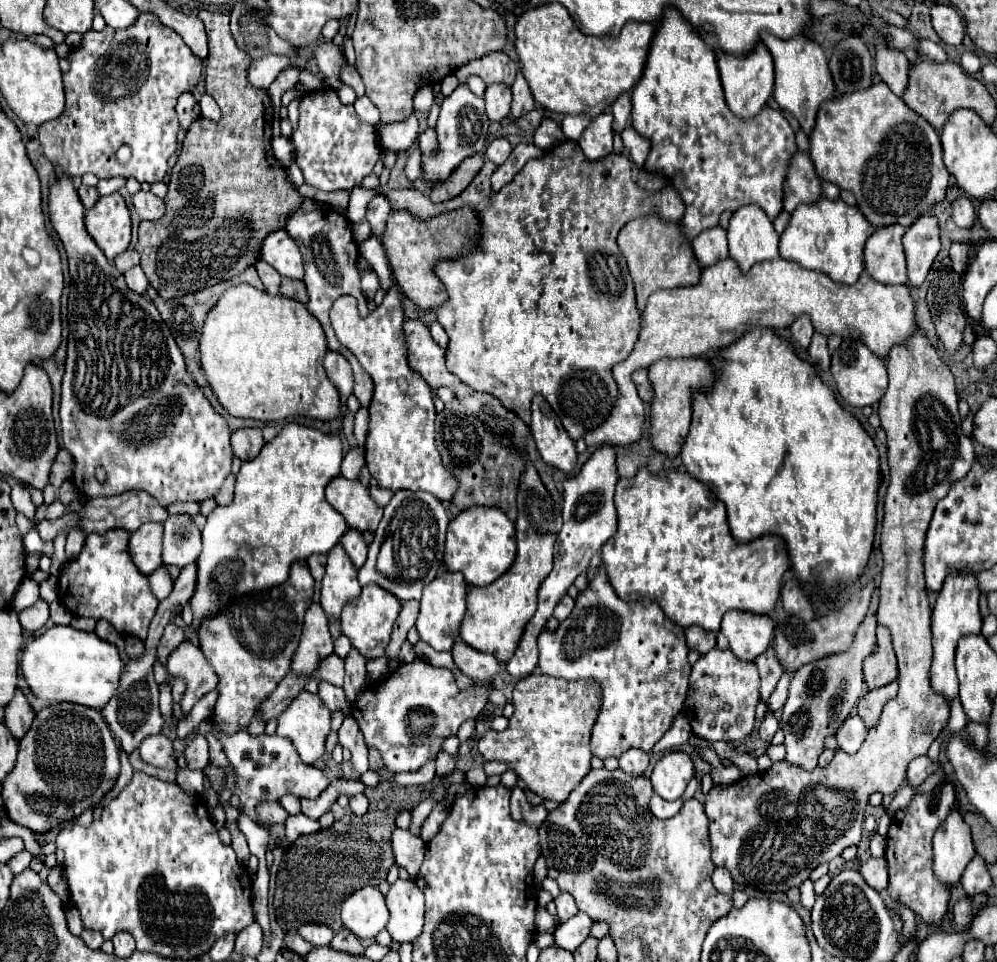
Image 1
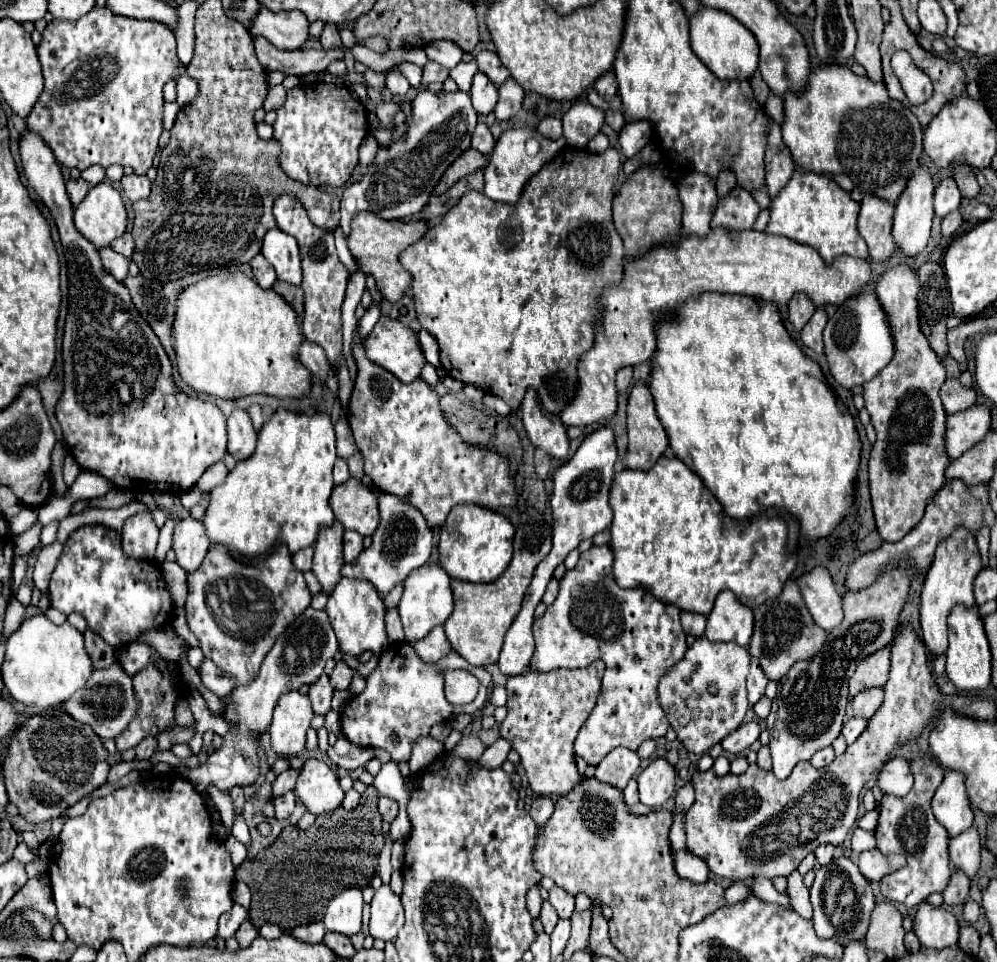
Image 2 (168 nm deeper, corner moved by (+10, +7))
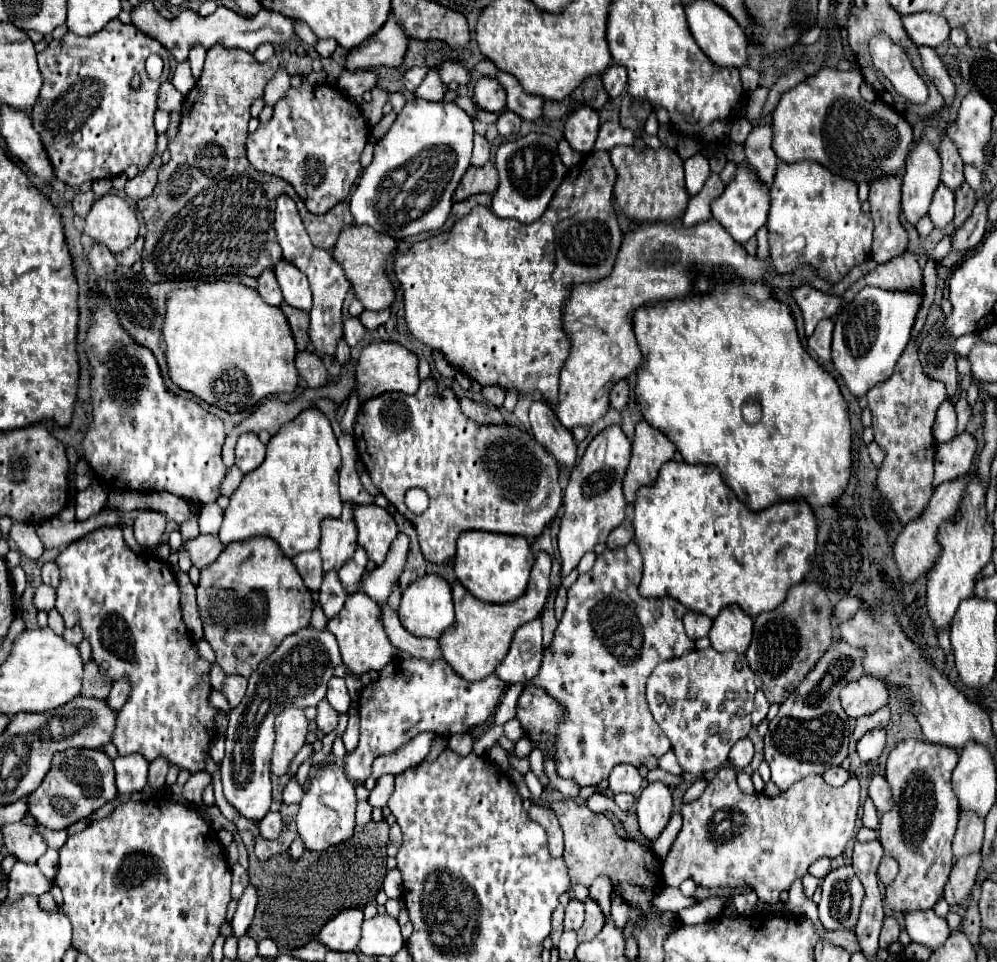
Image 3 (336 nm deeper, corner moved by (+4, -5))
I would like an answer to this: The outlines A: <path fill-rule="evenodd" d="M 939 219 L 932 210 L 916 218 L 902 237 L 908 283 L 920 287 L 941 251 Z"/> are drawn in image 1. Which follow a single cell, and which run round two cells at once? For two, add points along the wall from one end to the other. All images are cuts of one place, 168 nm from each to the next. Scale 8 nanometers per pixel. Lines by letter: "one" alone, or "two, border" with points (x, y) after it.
A: one

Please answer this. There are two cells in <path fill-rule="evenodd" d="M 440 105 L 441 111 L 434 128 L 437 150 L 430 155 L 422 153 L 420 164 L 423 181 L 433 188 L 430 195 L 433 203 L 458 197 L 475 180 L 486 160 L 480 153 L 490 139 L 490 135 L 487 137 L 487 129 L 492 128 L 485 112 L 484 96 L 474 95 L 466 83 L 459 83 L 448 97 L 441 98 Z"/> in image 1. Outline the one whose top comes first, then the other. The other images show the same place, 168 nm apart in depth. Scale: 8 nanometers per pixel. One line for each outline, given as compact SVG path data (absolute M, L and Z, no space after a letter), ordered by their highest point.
M466 83L458 87L448 97L440 99L440 112L434 131L437 136L437 150L430 155L421 154L421 171L423 181L432 188L444 184L451 173L458 169L462 161L478 155L486 148L490 135L487 129L492 128L485 112L484 96L474 95Z
M478 154L462 161L462 164L454 170L454 173L451 173L444 184L438 184L431 190L430 201L441 203L458 197L471 181L475 180L476 175L483 168L485 160L485 156Z

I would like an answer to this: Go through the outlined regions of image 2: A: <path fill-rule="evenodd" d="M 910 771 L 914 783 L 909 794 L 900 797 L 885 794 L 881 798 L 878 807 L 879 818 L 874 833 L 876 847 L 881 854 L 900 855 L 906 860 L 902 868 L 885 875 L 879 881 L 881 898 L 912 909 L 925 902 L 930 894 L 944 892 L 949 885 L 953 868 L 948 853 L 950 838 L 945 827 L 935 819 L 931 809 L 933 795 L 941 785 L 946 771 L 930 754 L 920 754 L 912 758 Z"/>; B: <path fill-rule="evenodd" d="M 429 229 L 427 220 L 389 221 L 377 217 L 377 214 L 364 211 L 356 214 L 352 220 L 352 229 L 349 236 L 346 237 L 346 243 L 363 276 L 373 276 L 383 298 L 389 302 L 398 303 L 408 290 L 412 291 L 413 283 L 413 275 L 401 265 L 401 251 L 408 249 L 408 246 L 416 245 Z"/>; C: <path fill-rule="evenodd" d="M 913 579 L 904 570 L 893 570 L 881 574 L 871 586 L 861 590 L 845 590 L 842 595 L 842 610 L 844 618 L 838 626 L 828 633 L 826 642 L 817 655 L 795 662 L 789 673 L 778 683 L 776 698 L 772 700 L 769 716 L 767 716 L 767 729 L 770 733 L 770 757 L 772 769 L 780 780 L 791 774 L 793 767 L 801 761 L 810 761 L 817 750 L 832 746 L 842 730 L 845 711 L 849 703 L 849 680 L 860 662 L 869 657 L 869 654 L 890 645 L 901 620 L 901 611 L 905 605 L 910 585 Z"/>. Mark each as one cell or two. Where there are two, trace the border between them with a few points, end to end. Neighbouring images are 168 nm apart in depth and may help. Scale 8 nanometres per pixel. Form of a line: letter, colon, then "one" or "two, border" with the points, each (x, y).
A: one
B: one
C: one

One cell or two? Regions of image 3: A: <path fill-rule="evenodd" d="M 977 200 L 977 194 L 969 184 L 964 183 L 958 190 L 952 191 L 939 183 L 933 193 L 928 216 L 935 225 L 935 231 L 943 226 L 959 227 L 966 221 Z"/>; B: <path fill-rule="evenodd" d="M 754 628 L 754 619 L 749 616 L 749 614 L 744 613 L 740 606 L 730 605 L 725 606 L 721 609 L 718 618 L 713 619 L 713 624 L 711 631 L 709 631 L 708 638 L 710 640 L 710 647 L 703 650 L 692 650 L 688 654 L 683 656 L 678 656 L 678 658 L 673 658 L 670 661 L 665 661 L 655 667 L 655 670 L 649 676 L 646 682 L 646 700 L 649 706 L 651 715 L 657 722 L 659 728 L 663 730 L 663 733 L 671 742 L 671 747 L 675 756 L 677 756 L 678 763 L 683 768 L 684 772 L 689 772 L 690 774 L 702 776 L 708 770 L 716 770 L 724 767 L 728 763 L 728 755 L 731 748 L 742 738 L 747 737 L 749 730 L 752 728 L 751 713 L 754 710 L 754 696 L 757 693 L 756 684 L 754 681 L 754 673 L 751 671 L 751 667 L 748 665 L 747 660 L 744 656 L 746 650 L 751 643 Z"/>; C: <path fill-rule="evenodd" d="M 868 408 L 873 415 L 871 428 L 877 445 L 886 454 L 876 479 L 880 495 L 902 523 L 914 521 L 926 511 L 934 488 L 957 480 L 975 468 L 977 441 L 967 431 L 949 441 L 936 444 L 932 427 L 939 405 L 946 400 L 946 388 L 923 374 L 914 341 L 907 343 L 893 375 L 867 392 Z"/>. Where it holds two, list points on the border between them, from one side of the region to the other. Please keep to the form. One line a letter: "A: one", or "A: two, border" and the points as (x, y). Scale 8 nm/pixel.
A: two, border (954, 191), (953, 208), (951, 225)
B: two, border (710, 647), (719, 652), (733, 650), (743, 655)
C: two, border (936, 444), (931, 482), (934, 487)

